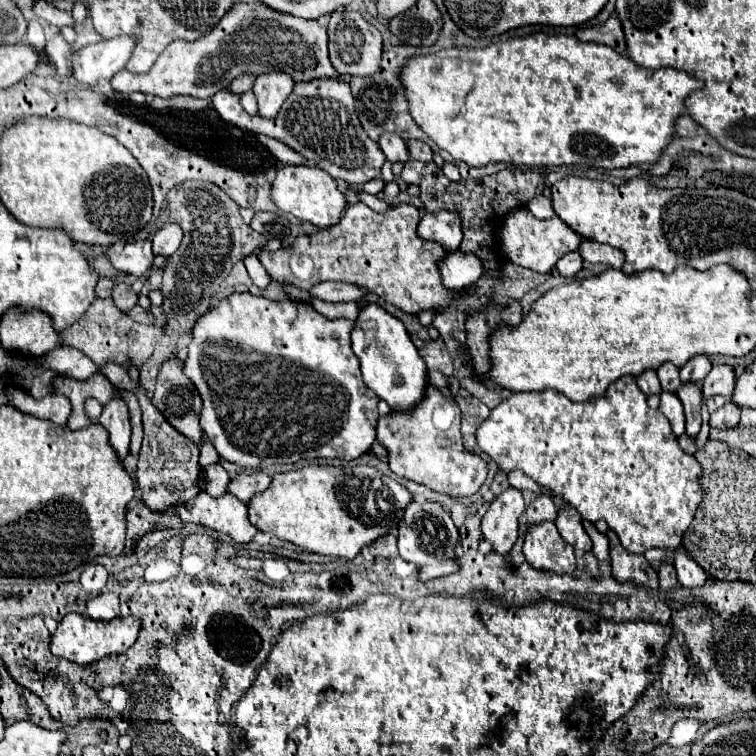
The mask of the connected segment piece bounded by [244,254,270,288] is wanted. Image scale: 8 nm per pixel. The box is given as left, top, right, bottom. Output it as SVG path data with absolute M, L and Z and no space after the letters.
M248 254L248 256L244 258L244 264L246 264L246 270L248 270L248 274L250 274L250 278L252 278L252 282L254 282L256 286L264 288L264 286L270 282L268 272L264 270L264 266L258 262L258 258L256 258L254 254Z

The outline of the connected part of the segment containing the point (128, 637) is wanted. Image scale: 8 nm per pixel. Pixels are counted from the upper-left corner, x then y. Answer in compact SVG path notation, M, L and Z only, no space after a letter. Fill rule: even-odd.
M70 612L60 620L56 632L52 634L50 652L58 658L66 658L76 664L92 664L92 662L98 662L106 656L118 656L118 654L124 654L136 642L138 632L140 632L140 624L142 622L136 616L114 618L110 622L102 622L102 620L92 620L88 616Z

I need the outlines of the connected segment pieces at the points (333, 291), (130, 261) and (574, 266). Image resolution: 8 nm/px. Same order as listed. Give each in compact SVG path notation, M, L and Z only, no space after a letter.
M324 282L312 290L314 296L328 300L328 302L362 302L368 294L364 288L356 288L356 284L342 284L342 282Z
M150 240L132 242L132 244L126 244L122 252L108 250L108 258L114 264L114 268L118 268L120 272L142 276L152 268L152 262L154 262L152 242Z
M576 250L576 252L564 254L564 256L558 260L556 270L558 270L562 276L574 276L574 274L578 274L578 272L582 270L582 264L584 264L584 260L582 260L580 252Z

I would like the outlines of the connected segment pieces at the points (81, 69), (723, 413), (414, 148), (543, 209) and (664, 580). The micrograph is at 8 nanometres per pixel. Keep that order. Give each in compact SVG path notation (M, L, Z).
M116 36L78 50L74 54L74 78L86 86L94 86L100 78L112 78L132 58L132 48L136 48L132 36Z
M728 402L728 404L724 404L724 408L710 414L710 426L716 426L716 428L738 426L740 412L742 412L742 408L736 408L736 404Z
M412 140L412 142L408 142L408 152L410 152L410 158L420 160L420 162L424 162L424 164L434 160L434 152L432 152L430 146L424 144L422 140Z
M546 196L534 198L532 202L528 202L528 208L530 208L538 218L544 218L544 220L550 220L550 216L554 216L552 202L550 202Z
M662 564L658 568L658 582L660 582L660 590L670 590L678 584L678 578L676 578L676 570L672 564Z

